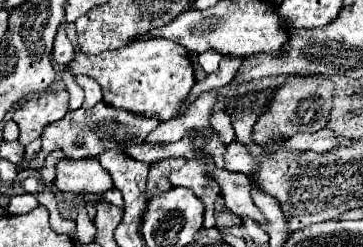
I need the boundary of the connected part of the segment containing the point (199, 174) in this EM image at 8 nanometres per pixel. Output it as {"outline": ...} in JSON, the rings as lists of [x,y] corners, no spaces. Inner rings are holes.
{"outline":[[[205,159],[187,161],[183,169],[169,173],[169,183],[173,187],[191,189],[205,205],[205,223],[203,223],[203,227],[215,227],[215,215],[213,215],[213,207],[209,207],[209,201],[215,201],[215,197],[219,195],[219,185],[217,185],[217,181],[213,181],[211,177],[205,175]]]}

